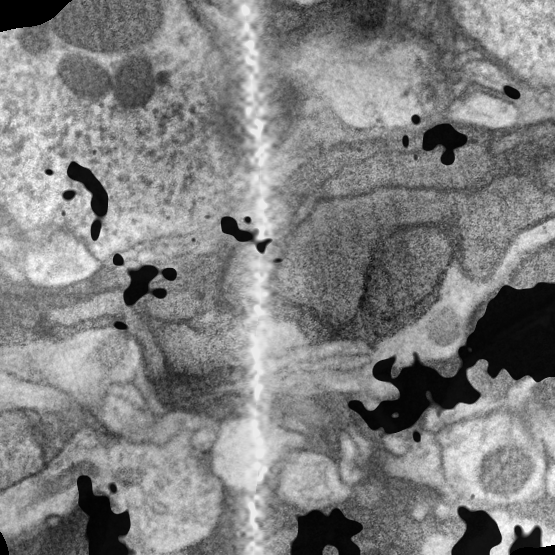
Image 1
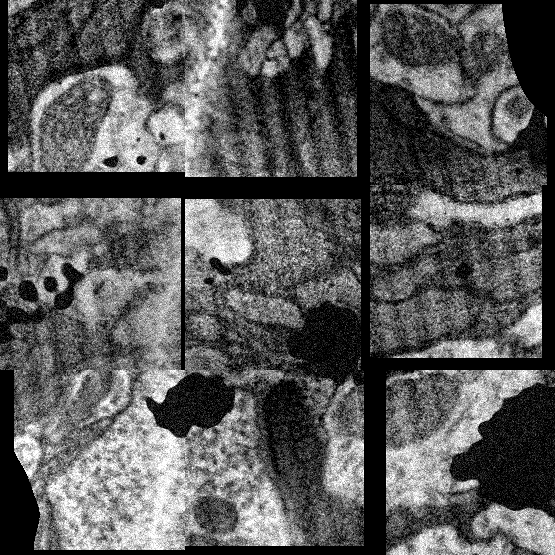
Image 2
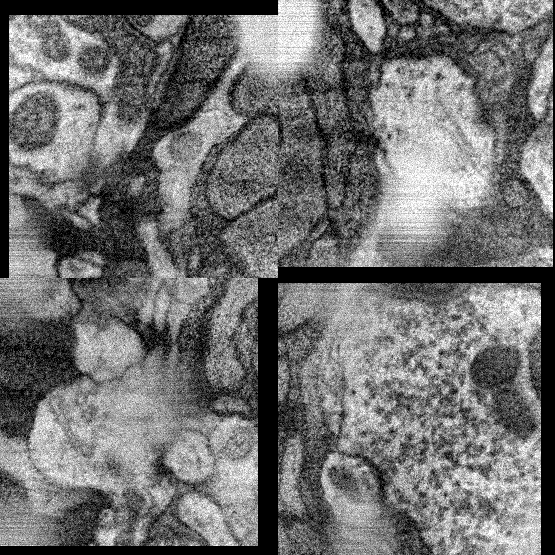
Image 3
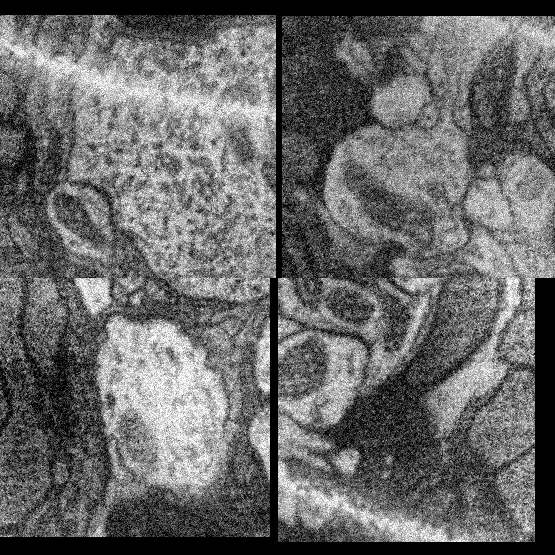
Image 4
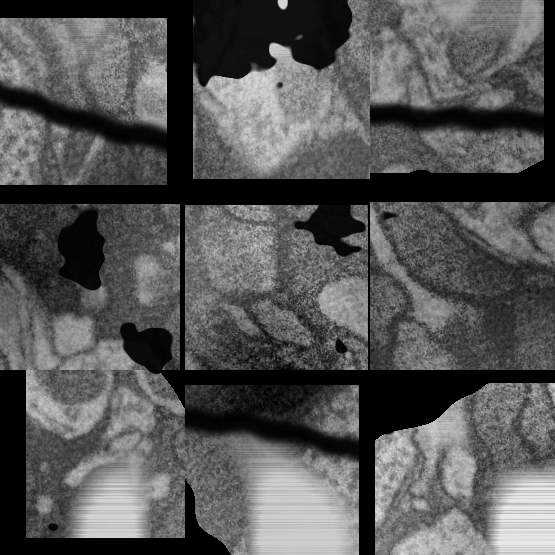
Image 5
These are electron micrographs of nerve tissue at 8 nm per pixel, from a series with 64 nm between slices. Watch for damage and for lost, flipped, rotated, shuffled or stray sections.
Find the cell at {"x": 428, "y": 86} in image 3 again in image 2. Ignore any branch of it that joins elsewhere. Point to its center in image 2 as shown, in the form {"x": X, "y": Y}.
{"x": 445, "y": 426}

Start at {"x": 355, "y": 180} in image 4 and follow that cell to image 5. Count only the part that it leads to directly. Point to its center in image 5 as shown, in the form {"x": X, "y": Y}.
{"x": 464, "y": 14}

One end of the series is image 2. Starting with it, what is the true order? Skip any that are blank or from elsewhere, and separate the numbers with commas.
2, 5, 4, 3, 1

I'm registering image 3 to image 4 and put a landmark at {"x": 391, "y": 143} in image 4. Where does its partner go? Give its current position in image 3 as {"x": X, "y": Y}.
{"x": 100, "y": 399}

